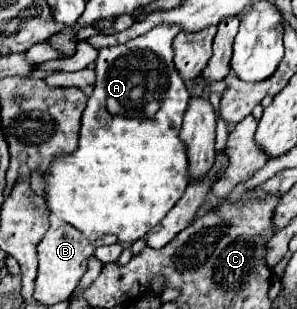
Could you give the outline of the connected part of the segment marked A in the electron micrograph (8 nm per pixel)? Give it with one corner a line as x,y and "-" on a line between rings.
162,23
124,45
98,49
94,69
96,85
82,115
78,149
70,155
56,155
48,175
44,175
50,213
58,215
92,241
112,233
120,243
134,243
164,219
188,187
188,149
179,132
190,93
180,73
174,69
172,41
178,33
180,29
176,23

